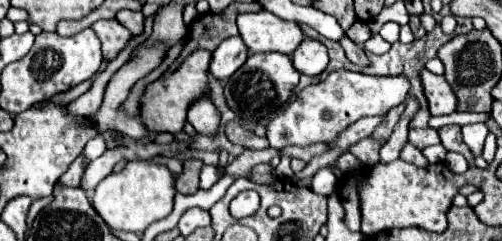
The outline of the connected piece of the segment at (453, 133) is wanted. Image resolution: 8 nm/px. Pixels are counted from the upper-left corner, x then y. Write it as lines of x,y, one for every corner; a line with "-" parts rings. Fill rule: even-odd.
448,125
439,129
439,135
441,135
441,145
447,149
447,151
455,151
455,153
461,153
465,155
465,159
471,163
471,151
469,147
463,143
460,126

